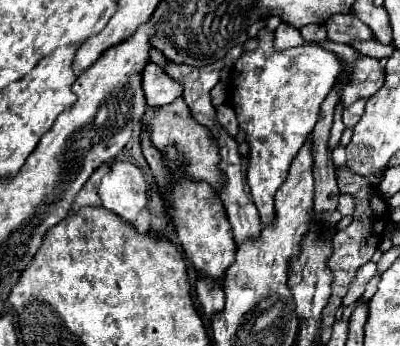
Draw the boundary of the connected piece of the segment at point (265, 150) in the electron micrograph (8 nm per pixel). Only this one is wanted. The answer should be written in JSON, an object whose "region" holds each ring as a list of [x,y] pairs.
{"region":[[[260,28],[258,48],[246,52],[236,62],[230,90],[230,104],[250,146],[250,194],[264,224],[274,222],[274,194],[286,180],[294,154],[298,154],[310,136],[320,114],[320,104],[336,84],[342,68],[340,58],[334,52],[324,50],[320,44],[302,44],[276,50],[272,44],[268,44],[268,38],[274,38],[274,32]]]}

